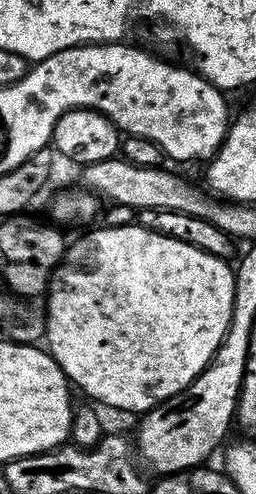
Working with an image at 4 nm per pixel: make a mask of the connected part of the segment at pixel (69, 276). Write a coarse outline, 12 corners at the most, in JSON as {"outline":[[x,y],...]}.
{"outline":[[96,227],[48,280],[47,350],[143,413],[206,369],[228,259]]}

